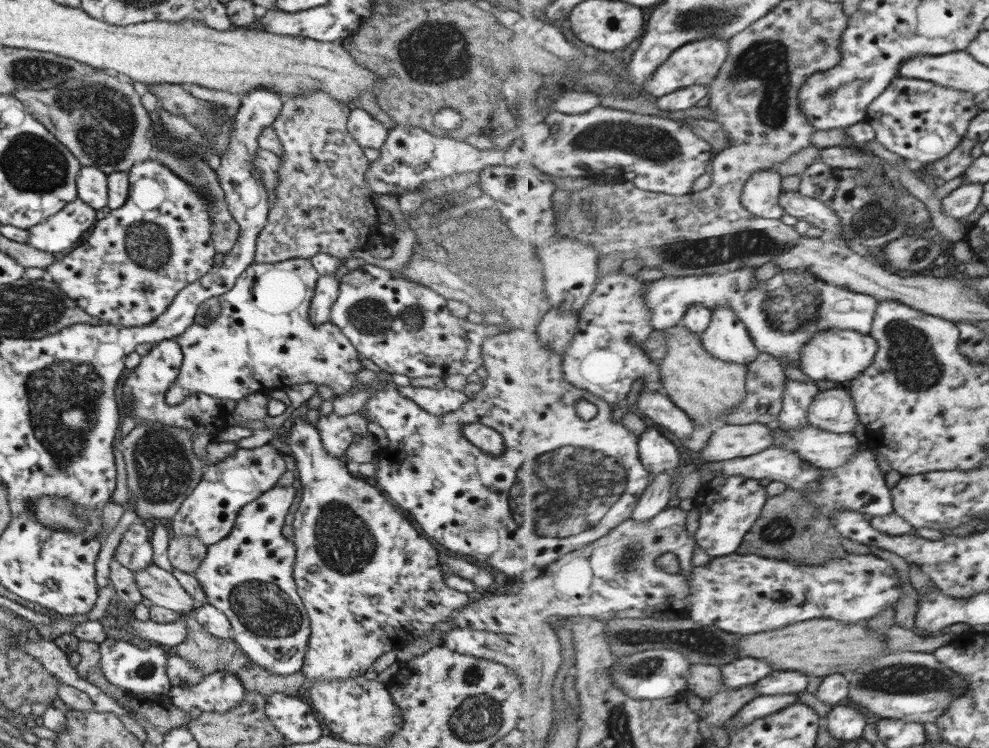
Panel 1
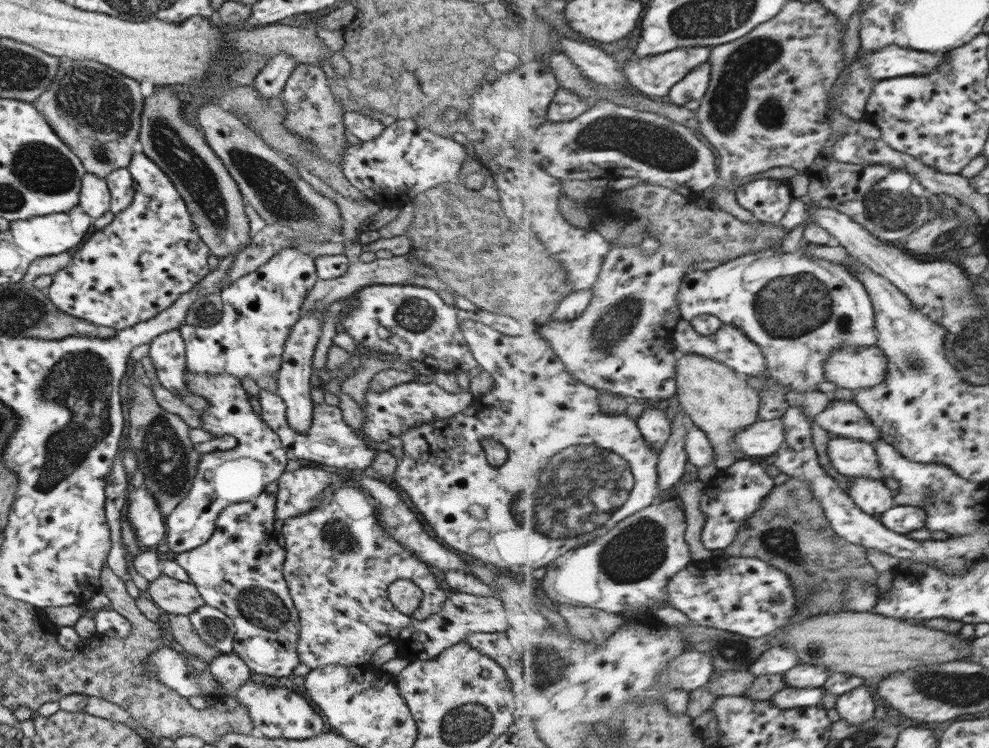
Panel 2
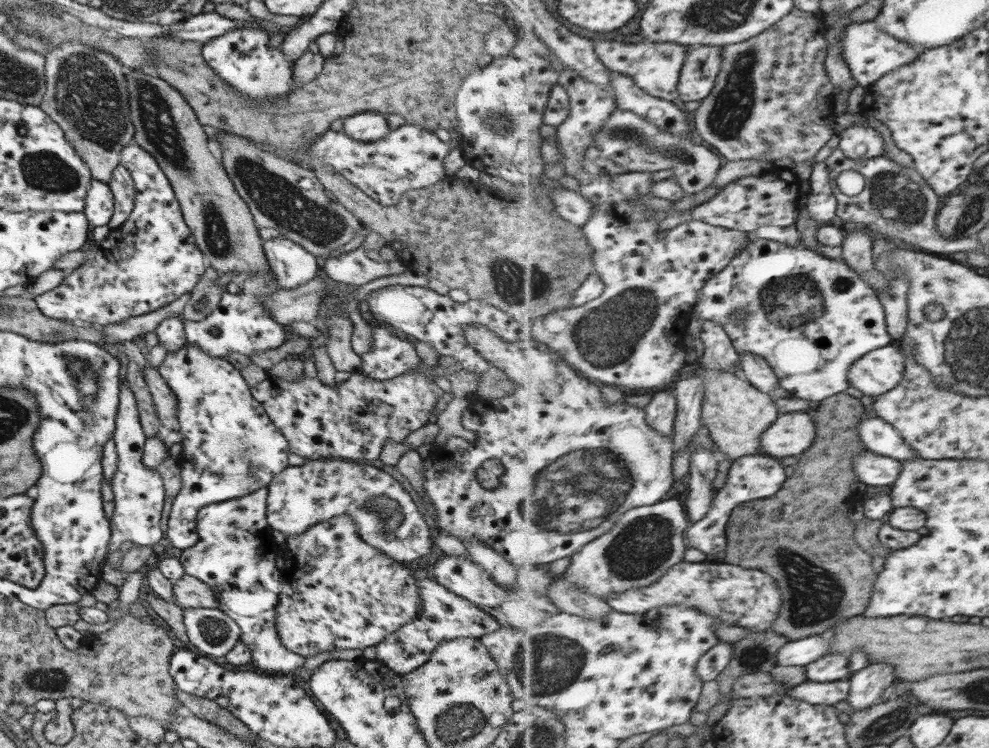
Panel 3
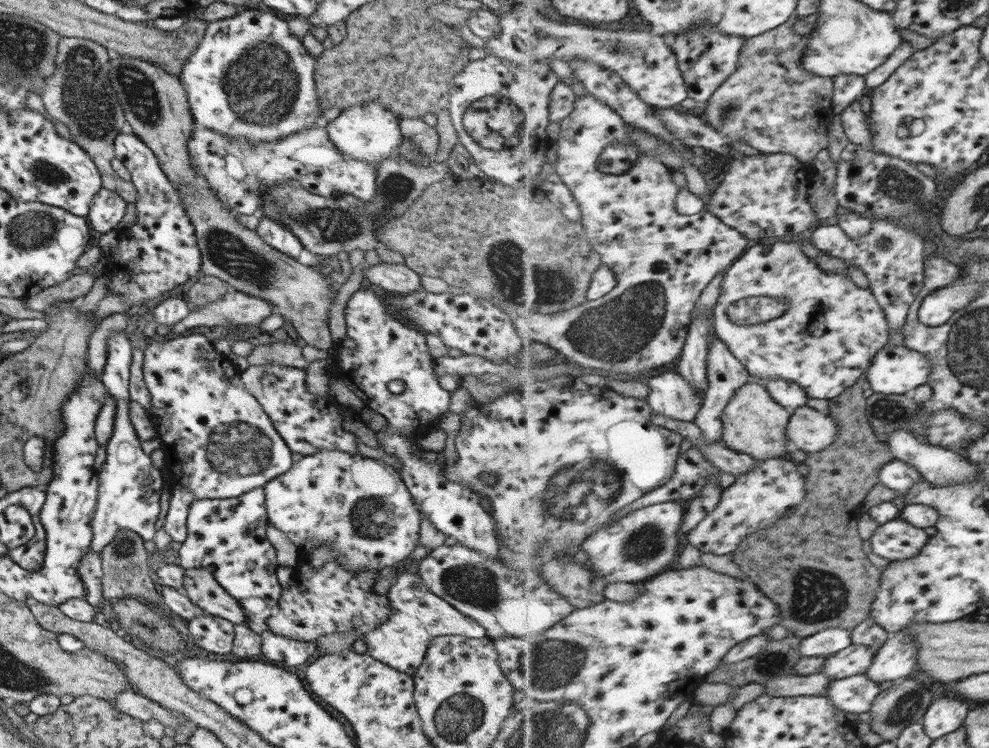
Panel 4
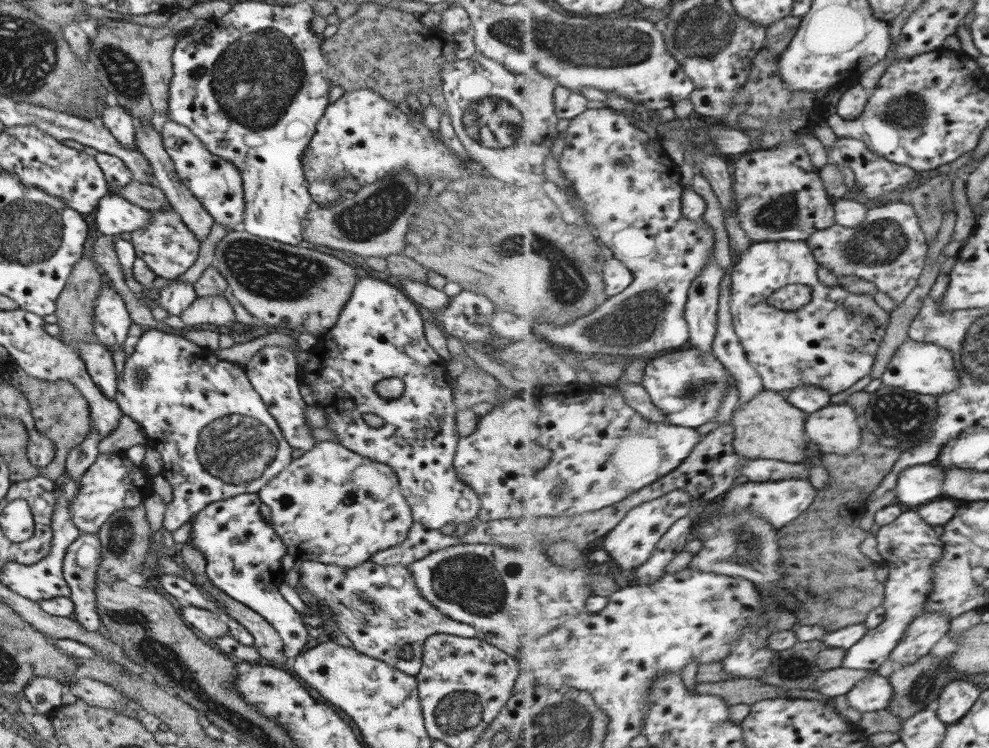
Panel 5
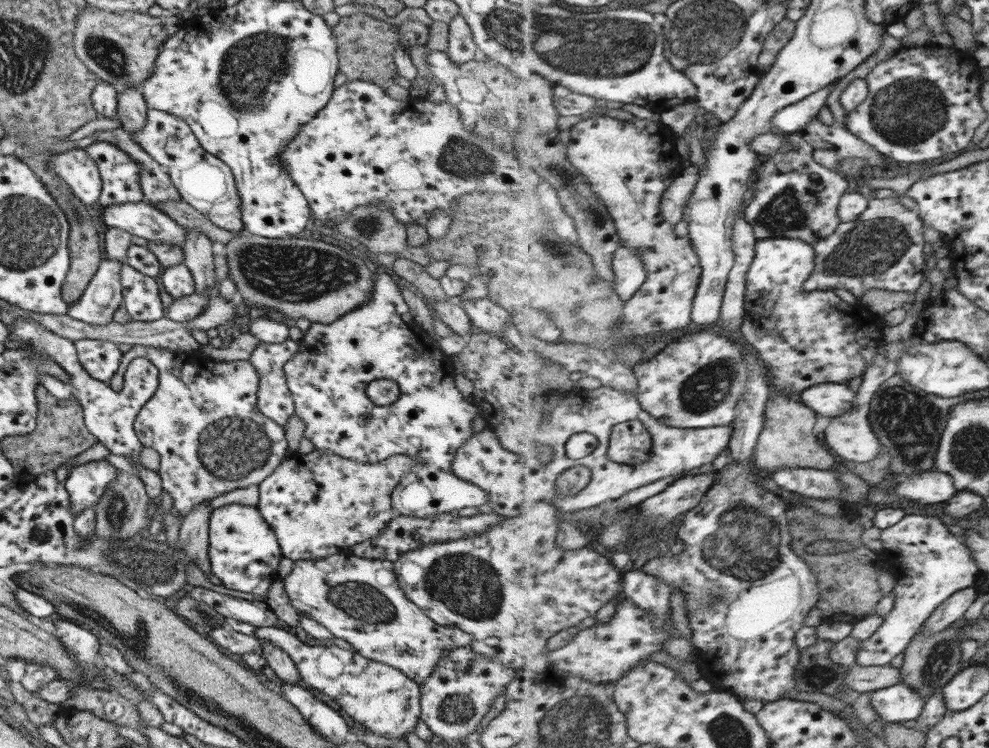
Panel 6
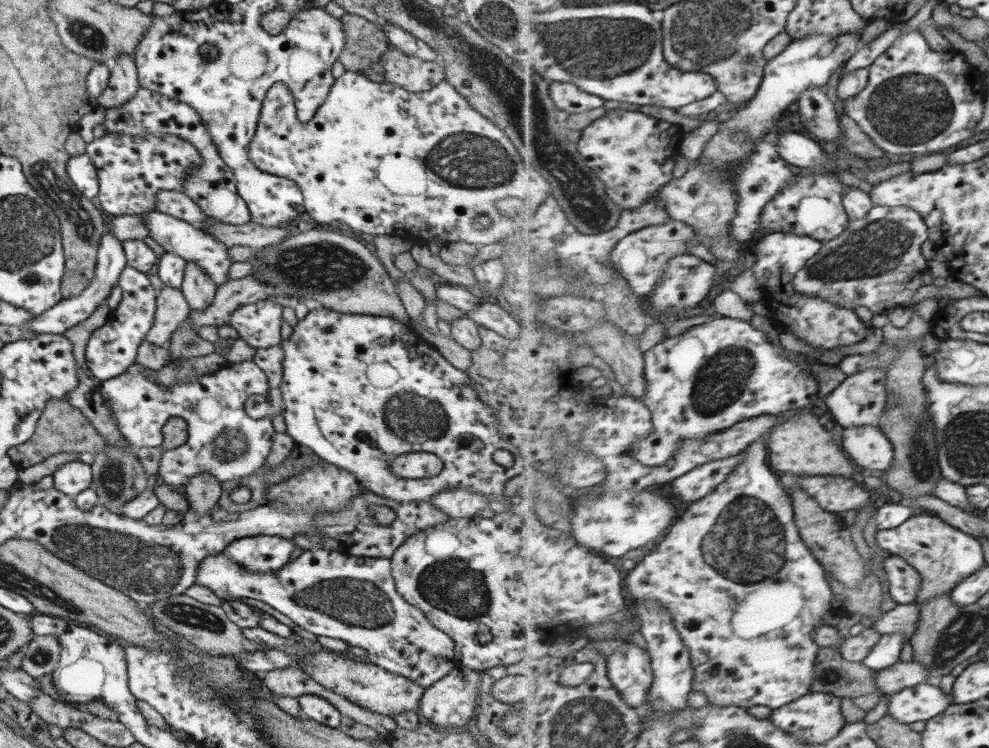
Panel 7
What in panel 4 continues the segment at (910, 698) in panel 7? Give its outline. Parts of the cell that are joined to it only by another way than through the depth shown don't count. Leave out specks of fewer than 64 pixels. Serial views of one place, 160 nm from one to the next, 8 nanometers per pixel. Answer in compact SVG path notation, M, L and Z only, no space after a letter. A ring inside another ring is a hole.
M865 674L846 679L837 679L829 685L826 696L836 708L845 712L859 714L869 712L874 700L882 691L879 682L875 682Z

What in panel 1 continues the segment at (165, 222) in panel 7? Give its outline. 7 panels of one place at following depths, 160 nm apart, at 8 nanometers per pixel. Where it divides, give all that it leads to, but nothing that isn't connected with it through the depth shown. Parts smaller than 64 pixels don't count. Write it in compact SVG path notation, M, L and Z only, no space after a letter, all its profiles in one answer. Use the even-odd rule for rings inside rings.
M84 166L77 174L76 198L99 210L106 206L106 174L95 167Z

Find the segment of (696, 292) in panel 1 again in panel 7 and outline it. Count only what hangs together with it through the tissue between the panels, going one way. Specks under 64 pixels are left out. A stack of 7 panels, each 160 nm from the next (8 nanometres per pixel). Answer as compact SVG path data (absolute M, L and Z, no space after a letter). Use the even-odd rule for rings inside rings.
M793 232L764 234L755 244L756 261L751 269L761 289L762 298L769 305L771 312L769 320L776 324L777 332L791 332L791 336L799 336L815 348L831 350L831 348L851 346L851 344L865 340L873 326L871 323L865 324L855 314L853 308L840 307L821 297L789 290L789 284L794 282L796 274L818 254L822 243L820 240L815 240L814 237L801 236Z

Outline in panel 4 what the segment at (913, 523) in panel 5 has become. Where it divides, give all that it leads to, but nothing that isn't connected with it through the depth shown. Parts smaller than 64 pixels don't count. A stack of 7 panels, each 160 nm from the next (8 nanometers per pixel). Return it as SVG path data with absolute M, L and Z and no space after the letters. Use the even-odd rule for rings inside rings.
M896 519L880 525L869 541L875 554L892 563L917 556L929 539L929 534L923 528ZM852 644L830 656L829 660L825 662L823 672L827 676L837 679L865 674L873 666L877 651L864 644Z

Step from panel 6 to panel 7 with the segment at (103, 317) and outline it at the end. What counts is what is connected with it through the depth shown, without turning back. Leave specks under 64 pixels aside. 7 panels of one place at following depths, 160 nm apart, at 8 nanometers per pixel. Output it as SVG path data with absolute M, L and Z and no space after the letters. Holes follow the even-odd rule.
M105 232L100 238L100 244L96 250L96 263L93 278L88 282L88 285L75 296L62 298L57 304L54 304L49 310L41 314L37 314L26 322L24 328L38 332L39 334L60 334L63 333L66 328L75 326L78 322L89 318L95 308L99 304L105 303L105 298L109 296L111 292L111 286L118 282L119 273L126 267L126 258L122 249L121 242L117 240L110 232Z

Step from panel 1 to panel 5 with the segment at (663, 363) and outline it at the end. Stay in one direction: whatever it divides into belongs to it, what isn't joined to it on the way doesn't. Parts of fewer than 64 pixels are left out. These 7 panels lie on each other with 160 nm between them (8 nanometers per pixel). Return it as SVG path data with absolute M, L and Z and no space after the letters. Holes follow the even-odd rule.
M765 390L755 400L743 404L733 412L731 424L735 428L735 451L746 459L777 459L786 463L804 461L803 438L807 425L808 414L787 401L785 393Z

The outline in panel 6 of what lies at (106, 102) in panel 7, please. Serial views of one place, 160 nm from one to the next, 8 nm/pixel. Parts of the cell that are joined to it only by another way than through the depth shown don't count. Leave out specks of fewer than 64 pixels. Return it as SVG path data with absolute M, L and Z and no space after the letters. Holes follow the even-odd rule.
M126 86L122 92L118 93L116 118L126 133L143 128L147 109L140 89L136 86Z

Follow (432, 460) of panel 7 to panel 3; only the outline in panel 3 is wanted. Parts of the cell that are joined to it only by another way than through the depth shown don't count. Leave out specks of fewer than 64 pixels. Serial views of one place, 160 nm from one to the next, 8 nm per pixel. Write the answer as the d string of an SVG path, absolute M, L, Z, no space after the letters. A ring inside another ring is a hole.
M341 459L305 460L302 465L288 466L273 475L266 486L266 522L272 530L278 530L284 536L293 536L303 532L311 525L325 522L335 516L349 516L357 532L367 544L378 548L393 560L413 564L423 556L434 555L434 544L429 537L429 528L419 514L413 498L407 493L388 469L377 469L365 462Z

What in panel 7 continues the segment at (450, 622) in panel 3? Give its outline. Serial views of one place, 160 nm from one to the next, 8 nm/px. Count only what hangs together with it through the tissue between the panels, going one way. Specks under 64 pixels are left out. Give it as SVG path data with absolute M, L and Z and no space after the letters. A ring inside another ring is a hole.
M315 548L303 551L277 570L249 572L224 552L216 552L208 554L199 563L194 583L209 588L217 598L221 598L221 602L235 601L237 598L261 600L313 635L336 638L348 646L359 646L367 651L369 662L393 674L404 676L423 689L458 666L454 660L454 642L451 637L435 628L418 608L407 604L395 590L388 558L345 556L340 552Z

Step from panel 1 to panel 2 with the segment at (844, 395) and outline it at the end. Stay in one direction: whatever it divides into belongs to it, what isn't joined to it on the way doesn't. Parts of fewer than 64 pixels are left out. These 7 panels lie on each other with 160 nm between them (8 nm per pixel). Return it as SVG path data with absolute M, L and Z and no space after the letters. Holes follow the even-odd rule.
M833 400L817 416L817 425L833 436L861 440L861 442L867 442L873 446L883 442L880 428L875 426L875 423L865 414L865 410L855 402Z

